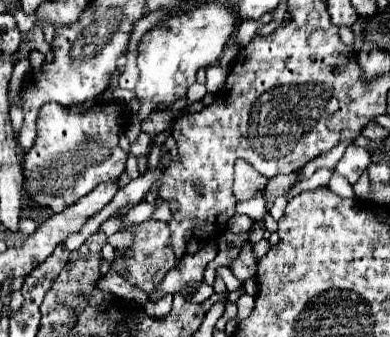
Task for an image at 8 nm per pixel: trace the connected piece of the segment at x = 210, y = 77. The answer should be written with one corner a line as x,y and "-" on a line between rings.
213,65
207,69
207,93
217,93
221,89
221,85
225,85
227,79
227,71
223,71
219,65

